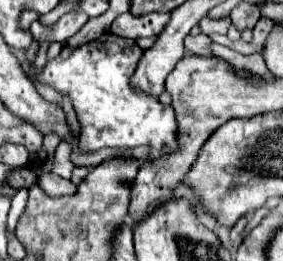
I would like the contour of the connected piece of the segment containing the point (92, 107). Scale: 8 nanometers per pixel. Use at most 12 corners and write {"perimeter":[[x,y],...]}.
{"perimeter":[[136,40],[64,46],[40,82],[76,108],[80,152],[178,148],[174,108],[132,88]]}

